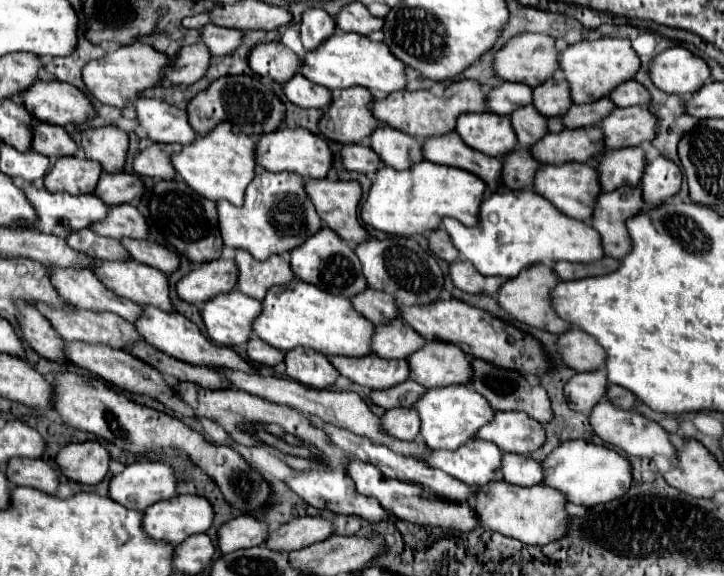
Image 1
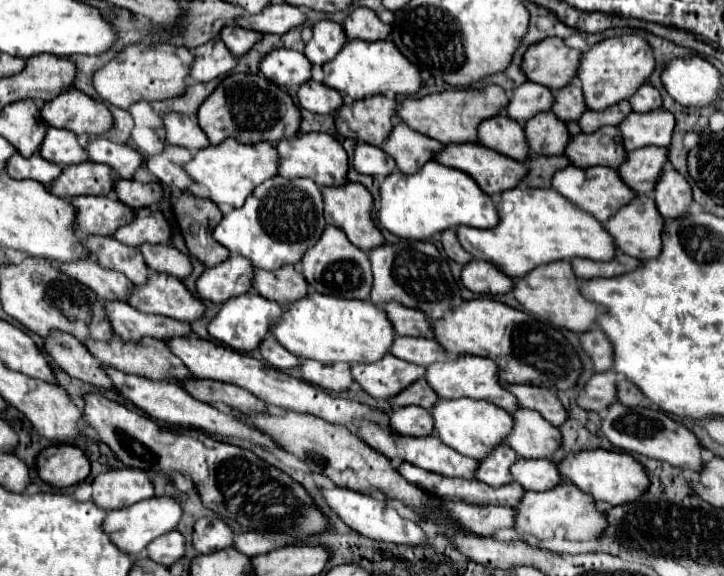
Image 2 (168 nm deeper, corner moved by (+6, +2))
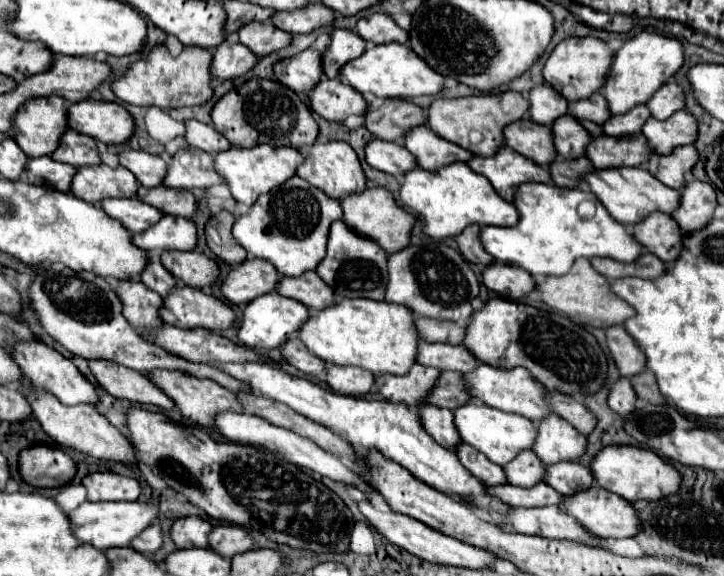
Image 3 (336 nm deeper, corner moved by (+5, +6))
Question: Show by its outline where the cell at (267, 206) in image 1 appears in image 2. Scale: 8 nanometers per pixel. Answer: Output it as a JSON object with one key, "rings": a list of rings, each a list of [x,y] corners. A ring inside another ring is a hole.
{"rings":[[[270,177],[262,185],[258,185],[252,195],[248,195],[246,203],[240,209],[232,209],[222,217],[218,227],[214,229],[214,239],[224,245],[230,253],[238,253],[246,257],[256,269],[266,269],[266,271],[276,271],[282,265],[294,265],[302,259],[304,251],[310,249],[318,237],[322,235],[326,221],[322,215],[322,193],[320,189],[310,181],[310,179],[284,179],[284,177]]]}

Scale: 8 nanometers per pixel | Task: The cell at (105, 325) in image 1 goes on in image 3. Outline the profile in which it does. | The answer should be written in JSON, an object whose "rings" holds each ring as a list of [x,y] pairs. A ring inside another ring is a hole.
{"rings":[[[165,369],[151,371],[151,373],[145,373],[145,375],[149,379],[153,379],[155,385],[161,387],[175,401],[175,405],[179,407],[183,417],[187,417],[187,419],[191,419],[191,421],[207,427],[207,429],[215,431],[215,415],[219,415],[223,411],[241,411],[241,413],[245,413],[245,409],[239,403],[237,395],[231,393],[229,389],[213,383],[211,379],[195,379],[191,375],[185,375],[185,373],[179,373],[179,371],[165,371]]]}

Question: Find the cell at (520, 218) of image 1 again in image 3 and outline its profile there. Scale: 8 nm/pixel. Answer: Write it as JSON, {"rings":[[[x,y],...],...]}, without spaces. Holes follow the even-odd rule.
{"rings":[[[523,183],[517,191],[515,205],[519,209],[519,223],[515,227],[483,227],[481,243],[497,263],[517,265],[529,271],[533,277],[565,275],[579,257],[611,257],[615,261],[631,263],[639,259],[643,247],[635,243],[635,237],[621,223],[615,223],[607,209],[595,195],[581,189],[561,189],[543,183]],[[581,203],[593,203],[595,211],[589,217],[579,213]]]}

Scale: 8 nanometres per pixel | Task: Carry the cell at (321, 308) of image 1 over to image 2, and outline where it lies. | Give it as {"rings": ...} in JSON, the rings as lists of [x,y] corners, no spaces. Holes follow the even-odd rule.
{"rings":[[[308,289],[308,295],[286,305],[282,317],[272,323],[270,335],[290,353],[300,359],[314,359],[320,363],[374,363],[382,359],[394,339],[392,323],[384,311],[368,301],[330,297]]]}

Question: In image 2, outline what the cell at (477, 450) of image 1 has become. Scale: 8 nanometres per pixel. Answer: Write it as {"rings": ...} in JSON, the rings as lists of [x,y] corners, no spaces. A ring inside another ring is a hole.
{"rings":[[[496,445],[486,457],[482,457],[478,461],[476,479],[486,485],[492,485],[492,487],[510,483],[512,481],[510,465],[516,459],[518,459],[518,455],[508,445]]]}

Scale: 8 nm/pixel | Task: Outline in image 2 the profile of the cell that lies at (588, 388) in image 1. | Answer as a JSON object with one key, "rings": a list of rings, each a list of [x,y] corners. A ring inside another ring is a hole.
{"rings":[[[612,369],[604,373],[594,373],[576,399],[578,407],[596,413],[606,411],[612,401],[616,401],[616,373]]]}

